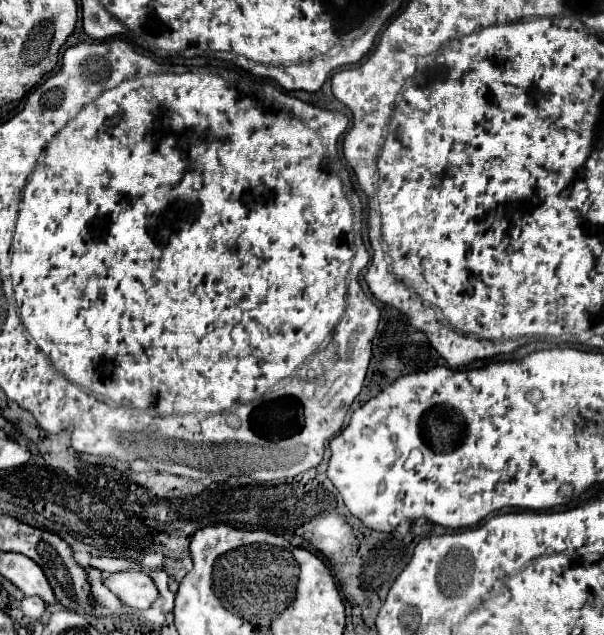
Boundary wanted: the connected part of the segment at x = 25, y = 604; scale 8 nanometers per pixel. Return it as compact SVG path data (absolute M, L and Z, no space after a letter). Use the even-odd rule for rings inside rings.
M24 597L22 599L22 611L30 619L40 619L46 611L46 603L42 597Z

